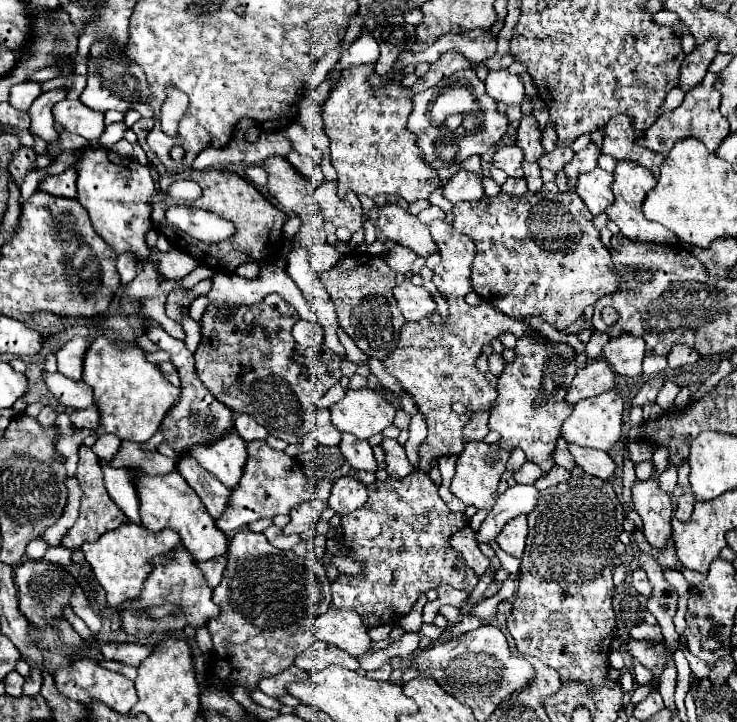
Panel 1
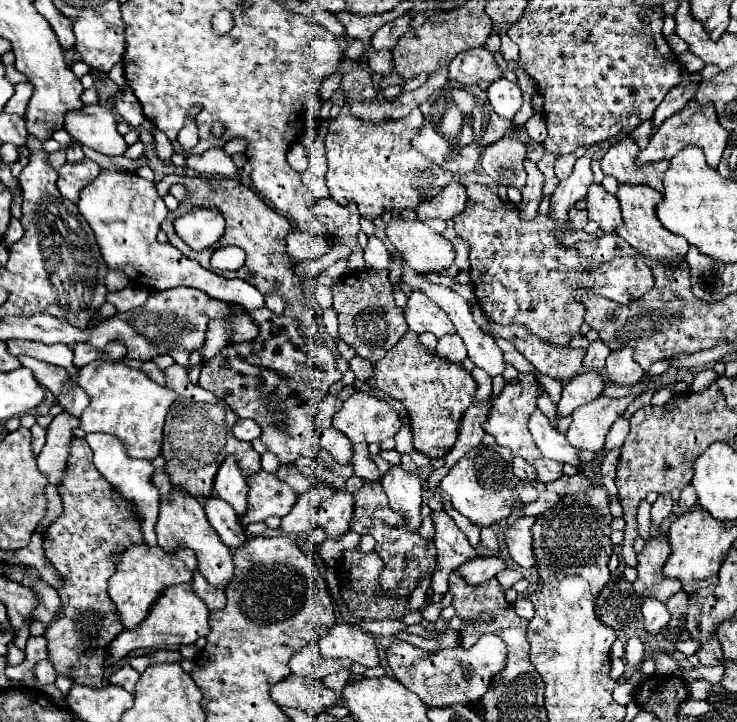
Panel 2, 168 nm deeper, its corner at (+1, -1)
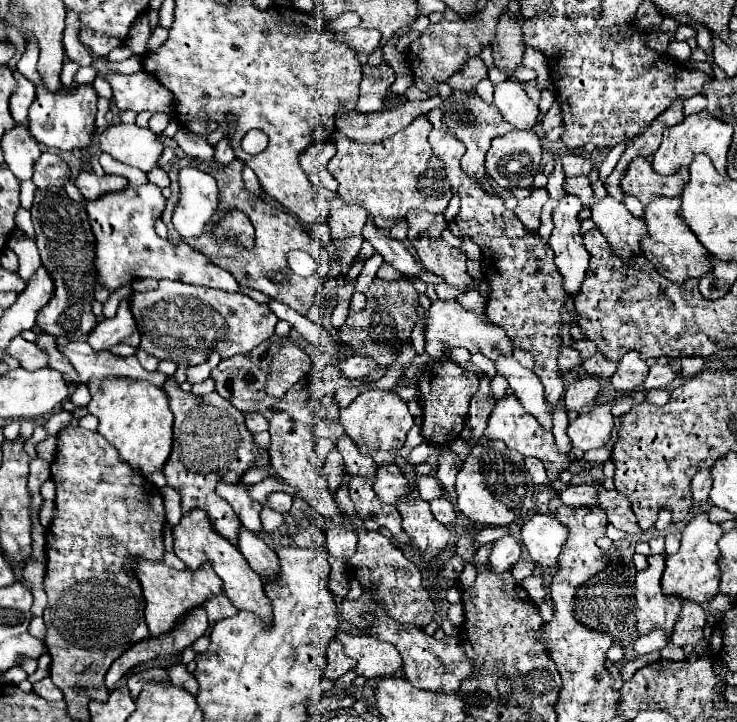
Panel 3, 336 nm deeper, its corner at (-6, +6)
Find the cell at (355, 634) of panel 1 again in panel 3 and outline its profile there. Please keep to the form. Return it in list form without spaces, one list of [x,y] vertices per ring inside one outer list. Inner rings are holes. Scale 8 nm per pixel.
[[[338,633],[336,637],[344,645],[344,653],[356,659],[354,673],[366,679],[394,677],[402,667],[402,657],[392,643],[380,641],[370,635],[350,635]]]

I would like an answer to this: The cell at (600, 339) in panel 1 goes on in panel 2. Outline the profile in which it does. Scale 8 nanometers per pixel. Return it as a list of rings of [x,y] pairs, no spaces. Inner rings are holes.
[[[595,340],[587,348],[587,356],[583,360],[585,370],[601,370],[605,366],[605,358],[609,356],[609,346],[603,340]]]

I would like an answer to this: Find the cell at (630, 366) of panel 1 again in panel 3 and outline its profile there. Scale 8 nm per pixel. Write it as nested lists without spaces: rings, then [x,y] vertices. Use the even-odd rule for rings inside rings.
[[[626,353],[620,363],[618,371],[612,375],[612,385],[616,391],[626,393],[626,391],[636,391],[642,389],[642,383],[648,375],[648,365],[640,357],[640,353]]]

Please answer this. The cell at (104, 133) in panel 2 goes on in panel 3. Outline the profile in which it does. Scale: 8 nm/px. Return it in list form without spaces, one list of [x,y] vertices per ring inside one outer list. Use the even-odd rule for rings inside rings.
[[[124,123],[112,125],[108,131],[100,133],[100,147],[116,161],[138,167],[146,173],[158,167],[158,159],[164,149],[158,135],[148,127]]]

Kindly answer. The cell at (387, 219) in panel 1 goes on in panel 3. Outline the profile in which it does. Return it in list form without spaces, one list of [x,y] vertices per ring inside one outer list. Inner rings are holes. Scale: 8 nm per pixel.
[[[432,237],[416,239],[414,249],[424,269],[444,277],[448,285],[460,289],[462,293],[474,289],[474,279],[466,271],[466,255],[460,249],[450,247],[444,239],[436,241]]]

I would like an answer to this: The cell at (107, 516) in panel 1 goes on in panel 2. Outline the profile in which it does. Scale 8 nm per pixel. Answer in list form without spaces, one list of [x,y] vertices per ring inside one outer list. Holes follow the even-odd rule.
[[[73,438],[71,442],[69,466],[59,486],[59,494],[63,498],[63,516],[55,524],[51,524],[43,534],[45,556],[65,578],[65,584],[59,590],[61,610],[57,612],[57,616],[53,618],[53,622],[45,632],[47,650],[49,650],[49,660],[53,662],[57,674],[69,674],[73,676],[75,682],[97,688],[101,686],[101,680],[103,680],[103,650],[117,636],[117,632],[123,630],[121,622],[117,620],[117,612],[113,612],[113,604],[109,604],[109,594],[107,594],[107,580],[115,572],[111,554],[121,552],[131,544],[141,544],[143,536],[139,530],[137,514],[133,512],[131,504],[123,500],[113,488],[109,488],[109,482],[97,472],[95,464],[91,462],[89,444],[81,438]]]

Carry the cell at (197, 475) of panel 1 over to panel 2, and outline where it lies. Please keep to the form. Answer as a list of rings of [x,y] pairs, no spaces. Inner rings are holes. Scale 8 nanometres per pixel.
[[[211,492],[203,500],[203,506],[207,512],[209,524],[215,528],[215,532],[219,534],[221,542],[225,542],[225,546],[233,550],[237,548],[237,544],[245,542],[243,528],[237,524],[237,512],[225,500],[221,500],[215,492]]]

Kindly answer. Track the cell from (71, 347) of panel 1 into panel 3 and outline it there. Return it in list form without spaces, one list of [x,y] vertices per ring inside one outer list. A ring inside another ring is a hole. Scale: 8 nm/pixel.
[[[130,295],[120,301],[116,317],[104,319],[96,325],[96,329],[88,335],[88,343],[96,351],[110,349],[116,343],[126,343],[134,349],[140,345],[140,333],[138,333],[134,315],[130,311]]]

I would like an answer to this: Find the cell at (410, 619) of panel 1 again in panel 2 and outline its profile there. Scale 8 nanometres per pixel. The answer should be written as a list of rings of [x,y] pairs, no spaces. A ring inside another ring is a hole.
[[[433,512],[435,522],[435,546],[437,546],[437,560],[439,572],[433,574],[429,592],[445,594],[447,592],[447,578],[453,568],[477,558],[477,550],[469,544],[467,536],[459,530],[455,520],[445,512]]]

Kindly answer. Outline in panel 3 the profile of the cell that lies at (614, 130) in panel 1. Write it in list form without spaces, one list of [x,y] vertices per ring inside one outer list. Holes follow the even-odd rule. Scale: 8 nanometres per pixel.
[[[636,161],[636,165],[632,165],[632,169],[628,169],[628,173],[624,175],[622,189],[626,195],[638,197],[642,205],[646,207],[658,195],[680,197],[688,181],[690,181],[688,169],[680,169],[680,173],[672,177],[664,177],[664,175],[654,173],[648,161]]]

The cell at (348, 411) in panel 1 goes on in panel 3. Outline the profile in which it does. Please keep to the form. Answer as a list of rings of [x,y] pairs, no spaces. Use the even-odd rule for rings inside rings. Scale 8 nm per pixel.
[[[364,391],[346,409],[340,409],[340,425],[362,453],[372,453],[376,449],[394,451],[402,449],[406,443],[406,435],[414,425],[414,417],[410,415],[408,405],[396,393]]]

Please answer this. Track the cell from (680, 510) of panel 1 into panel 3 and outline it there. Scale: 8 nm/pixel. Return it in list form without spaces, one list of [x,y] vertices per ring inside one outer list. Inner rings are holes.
[[[710,469],[698,471],[694,475],[694,479],[692,479],[694,501],[706,501],[708,499],[708,493],[710,493],[710,487],[712,487],[712,473],[710,473]]]

